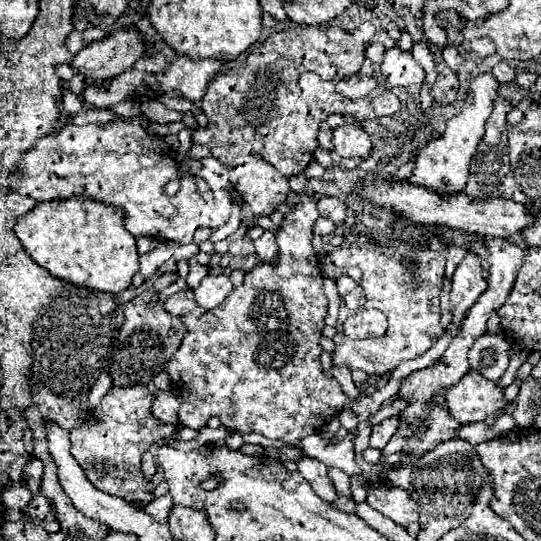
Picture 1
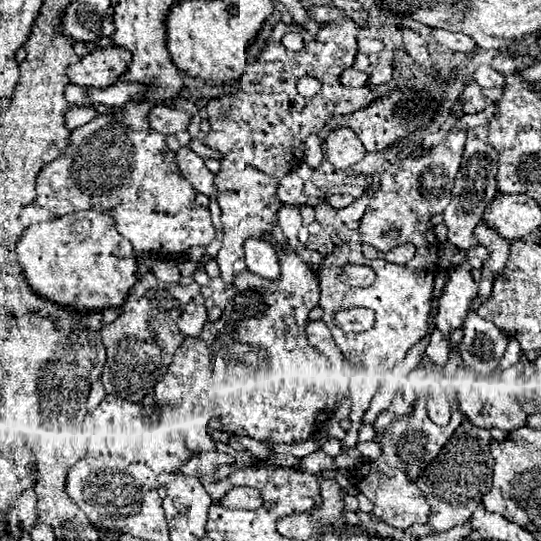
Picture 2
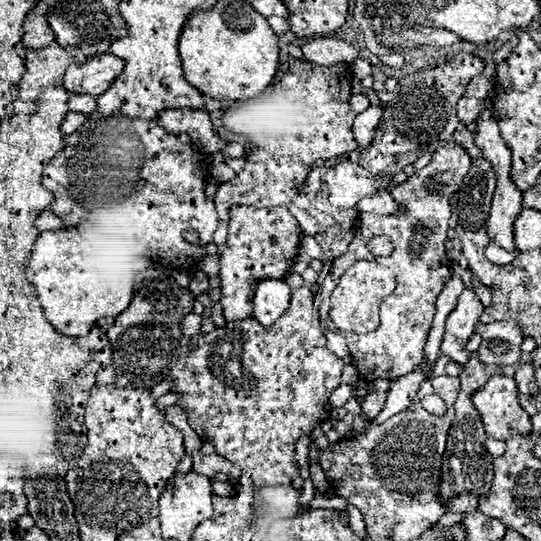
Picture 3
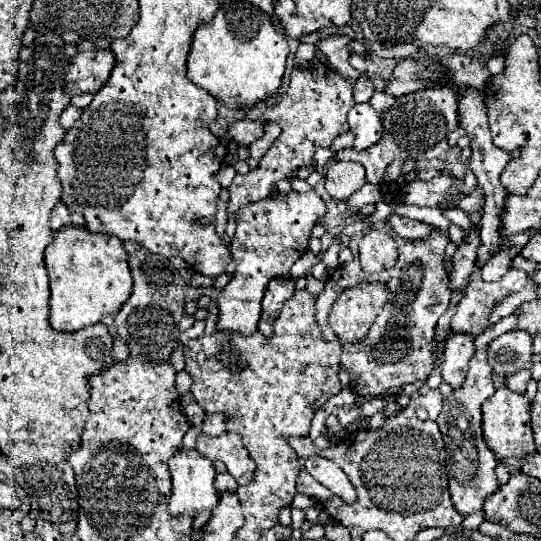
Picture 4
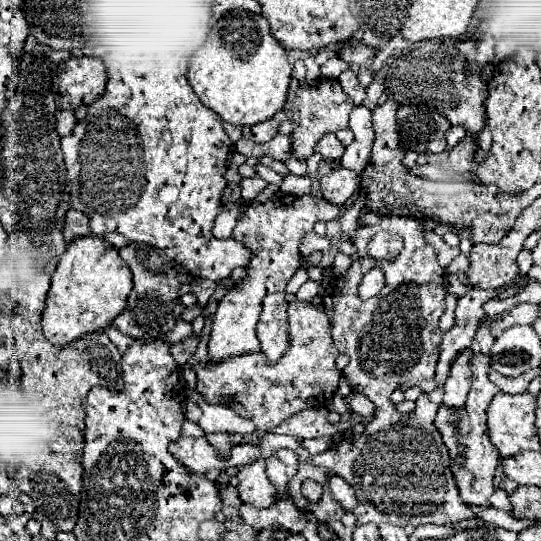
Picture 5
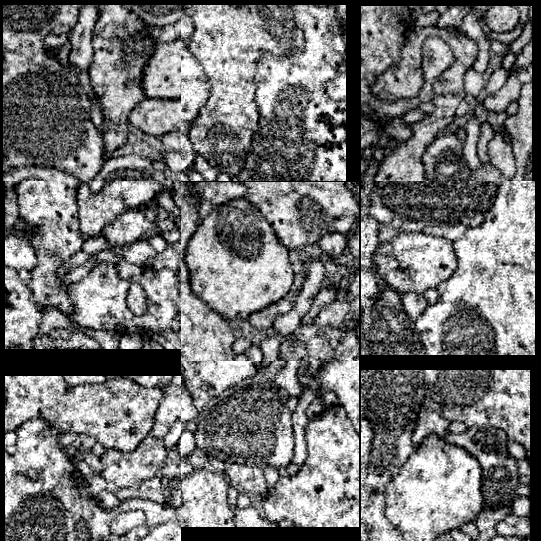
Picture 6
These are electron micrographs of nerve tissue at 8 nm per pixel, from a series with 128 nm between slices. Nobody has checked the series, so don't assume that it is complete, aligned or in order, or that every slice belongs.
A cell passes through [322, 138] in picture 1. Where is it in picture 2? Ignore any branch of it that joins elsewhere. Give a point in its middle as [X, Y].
[389, 119]

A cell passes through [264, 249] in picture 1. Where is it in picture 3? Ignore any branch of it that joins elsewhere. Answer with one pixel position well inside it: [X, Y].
[273, 300]

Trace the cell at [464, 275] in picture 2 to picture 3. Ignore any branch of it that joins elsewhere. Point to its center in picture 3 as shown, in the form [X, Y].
[460, 325]

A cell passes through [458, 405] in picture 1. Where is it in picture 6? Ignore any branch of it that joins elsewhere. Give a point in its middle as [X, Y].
[165, 79]

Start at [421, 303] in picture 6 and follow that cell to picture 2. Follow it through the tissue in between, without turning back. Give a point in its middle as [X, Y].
[77, 116]

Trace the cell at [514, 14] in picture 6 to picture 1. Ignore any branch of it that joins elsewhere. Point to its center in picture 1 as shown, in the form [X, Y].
[351, 142]

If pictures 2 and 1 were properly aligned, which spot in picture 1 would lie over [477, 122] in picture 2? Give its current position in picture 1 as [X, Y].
[488, 128]

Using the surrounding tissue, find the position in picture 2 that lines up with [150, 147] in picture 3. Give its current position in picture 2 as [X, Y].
[147, 148]

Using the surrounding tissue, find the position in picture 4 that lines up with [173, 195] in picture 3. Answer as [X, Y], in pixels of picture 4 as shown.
[176, 183]

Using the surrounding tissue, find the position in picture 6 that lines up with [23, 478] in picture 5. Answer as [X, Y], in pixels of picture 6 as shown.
[188, 122]

